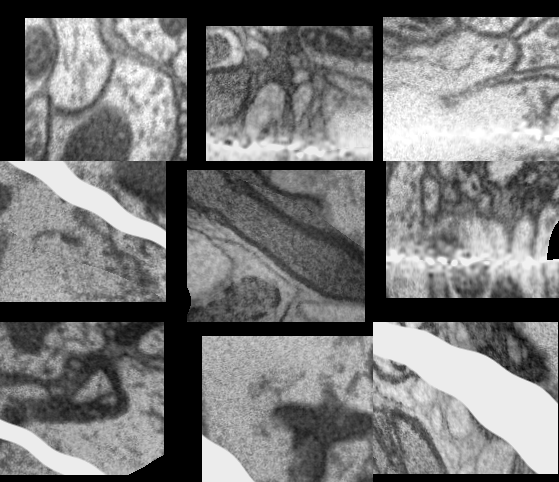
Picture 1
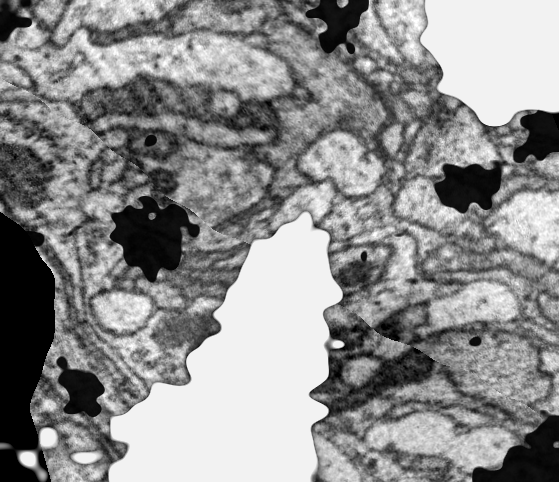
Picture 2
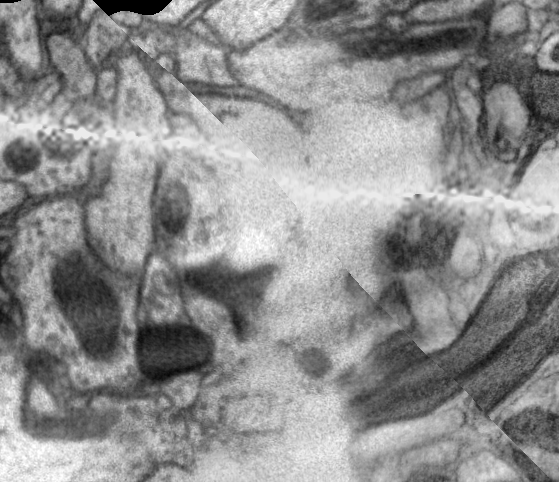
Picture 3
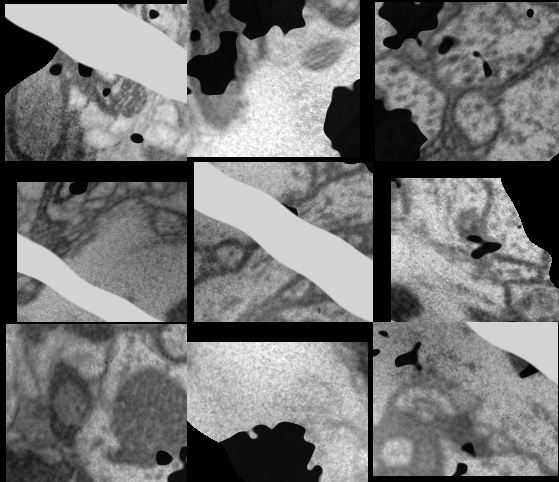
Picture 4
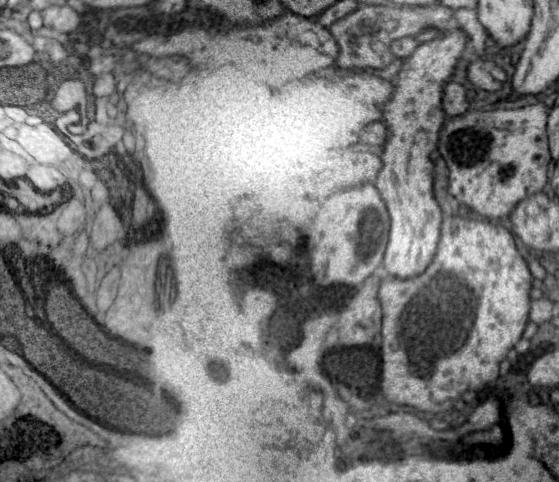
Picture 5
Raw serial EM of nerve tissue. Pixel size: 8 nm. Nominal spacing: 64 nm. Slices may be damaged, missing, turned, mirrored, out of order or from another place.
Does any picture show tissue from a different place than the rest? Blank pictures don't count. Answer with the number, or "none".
2

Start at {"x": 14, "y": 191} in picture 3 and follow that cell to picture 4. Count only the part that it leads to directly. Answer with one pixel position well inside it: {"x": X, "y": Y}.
{"x": 479, "y": 123}

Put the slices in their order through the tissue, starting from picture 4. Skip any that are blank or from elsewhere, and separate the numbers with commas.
4, 5, 1, 3

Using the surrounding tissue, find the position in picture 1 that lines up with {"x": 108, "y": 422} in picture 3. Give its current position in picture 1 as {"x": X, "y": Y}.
{"x": 29, "y": 407}

